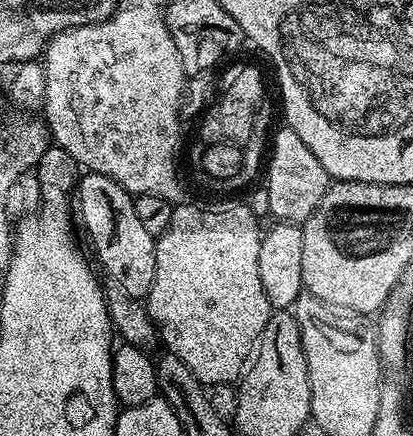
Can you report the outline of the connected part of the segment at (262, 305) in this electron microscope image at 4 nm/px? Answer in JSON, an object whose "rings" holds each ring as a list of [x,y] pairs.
{"rings":[[[186,202],[175,206],[168,229],[157,236],[154,244],[156,277],[148,296],[150,316],[158,326],[159,340],[164,347],[166,343],[165,350],[180,357],[200,382],[233,384],[251,362],[258,338],[272,314],[264,285],[260,285],[260,245],[264,231],[245,202]]]}

